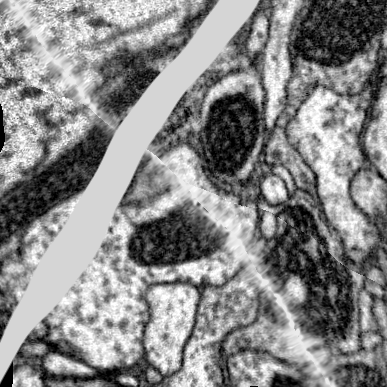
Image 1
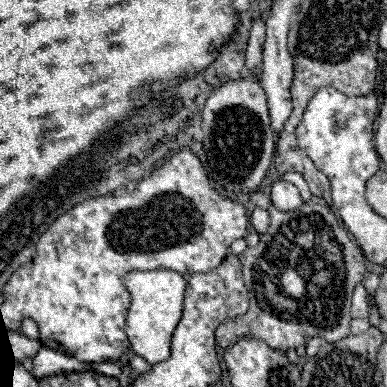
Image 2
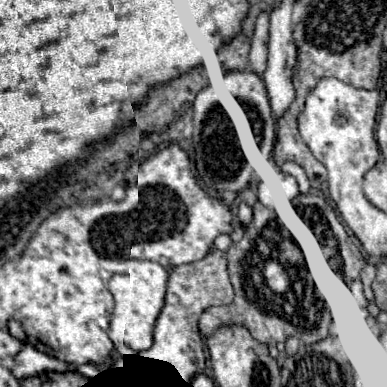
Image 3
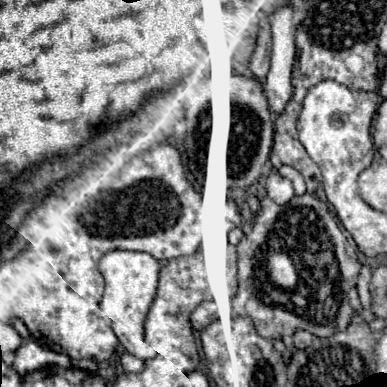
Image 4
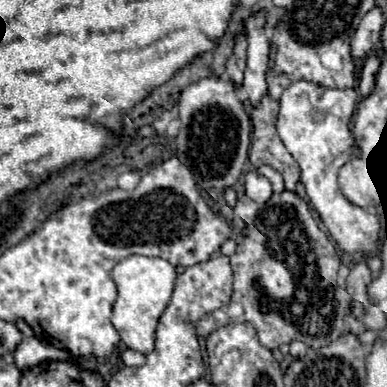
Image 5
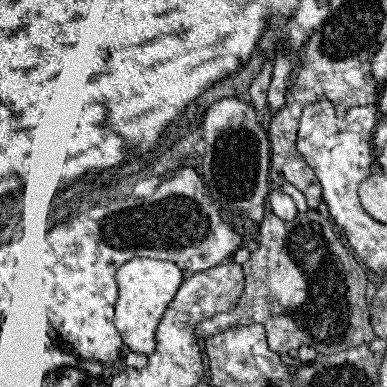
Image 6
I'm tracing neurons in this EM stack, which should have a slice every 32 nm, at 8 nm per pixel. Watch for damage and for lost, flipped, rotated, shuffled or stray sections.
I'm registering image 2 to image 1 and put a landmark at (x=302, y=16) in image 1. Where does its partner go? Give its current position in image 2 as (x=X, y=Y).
(x=300, y=15)

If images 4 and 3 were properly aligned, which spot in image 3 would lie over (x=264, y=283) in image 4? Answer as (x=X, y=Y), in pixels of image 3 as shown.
(x=257, y=289)

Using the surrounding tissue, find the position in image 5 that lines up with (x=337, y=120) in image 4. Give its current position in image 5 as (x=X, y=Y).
(x=318, y=117)

